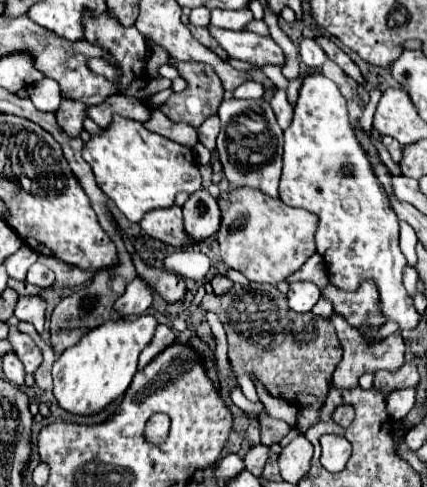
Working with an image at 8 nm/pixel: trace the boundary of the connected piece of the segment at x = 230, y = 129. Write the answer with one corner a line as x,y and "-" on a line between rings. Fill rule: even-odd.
265,98
257,100
223,100
217,112
221,120
221,132
217,138
217,154
223,164
223,172
233,186
253,186
277,198
277,186
281,178
281,154
283,154
283,130
279,128
271,104
-
249,122
263,124
259,132
255,132

